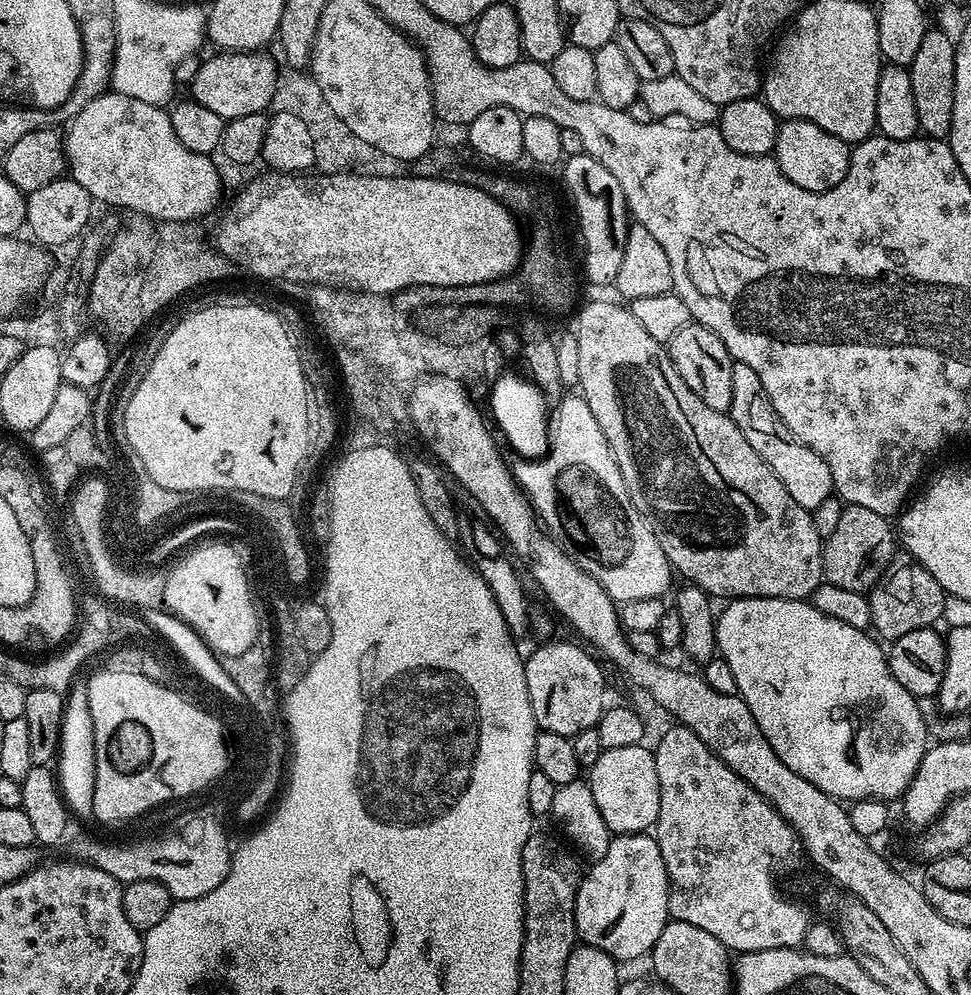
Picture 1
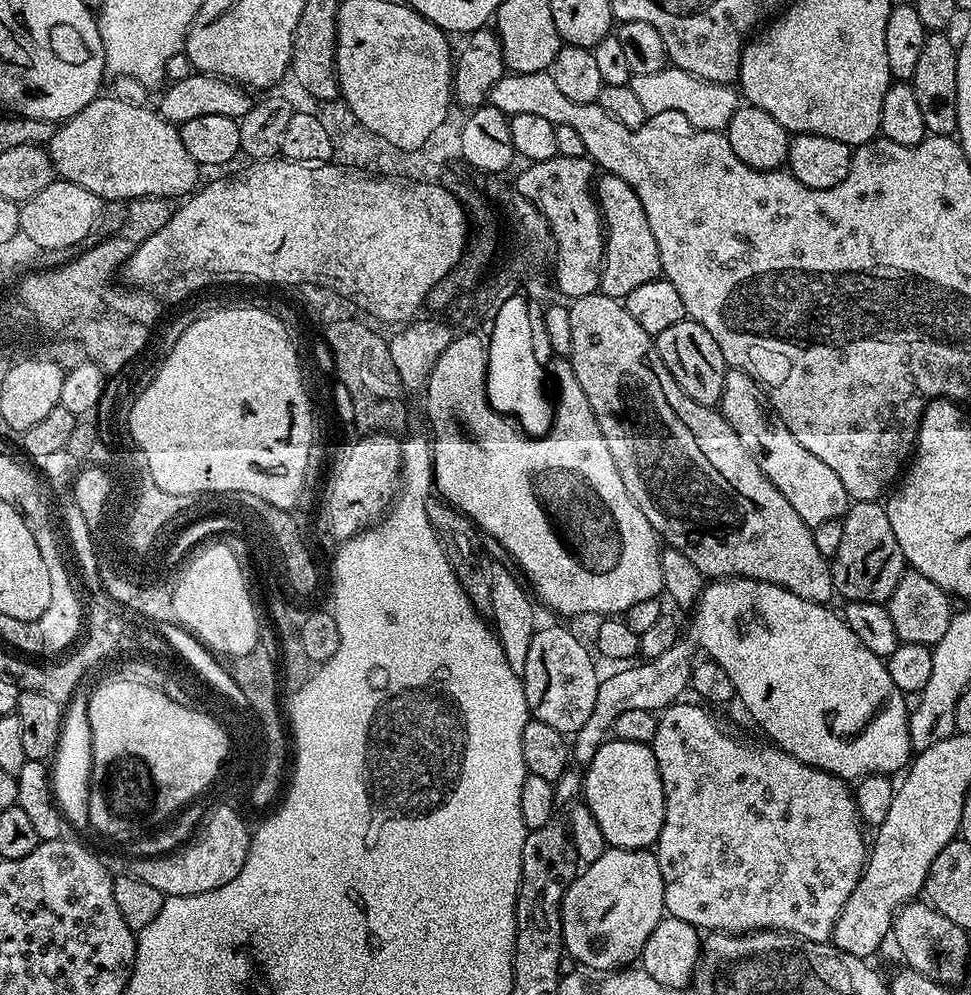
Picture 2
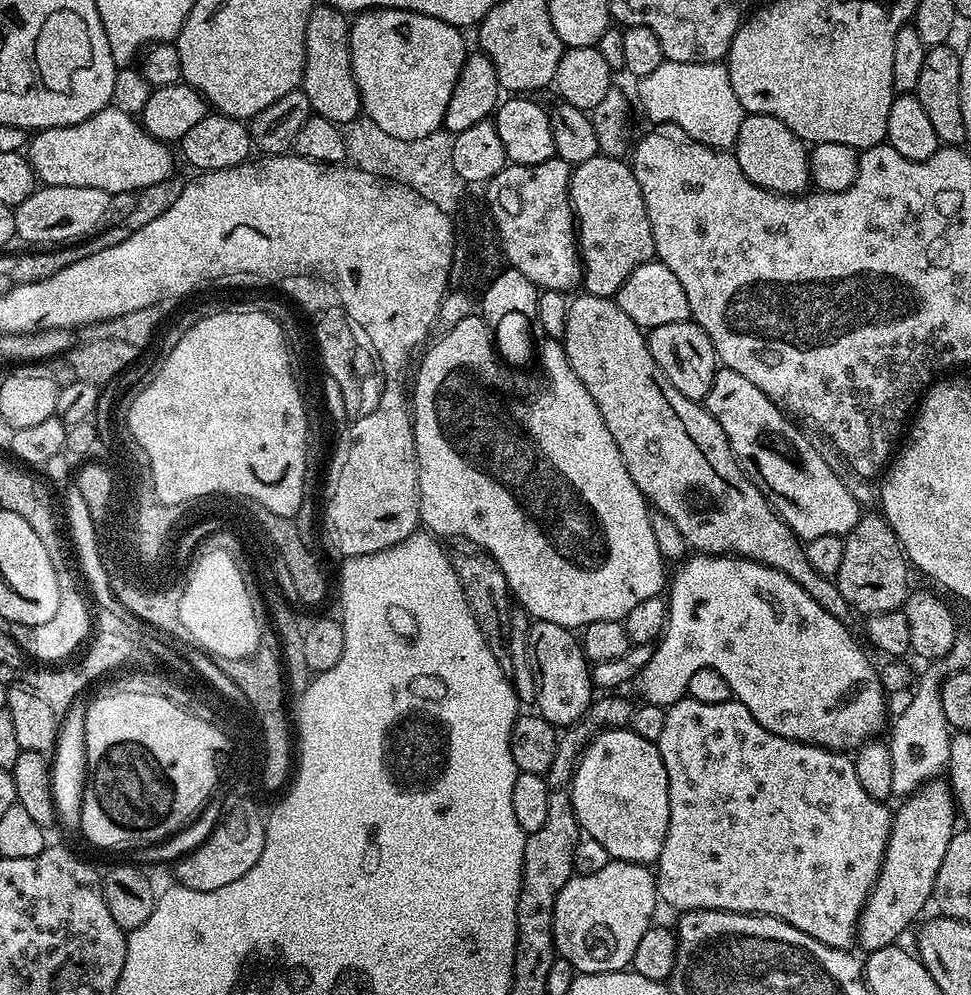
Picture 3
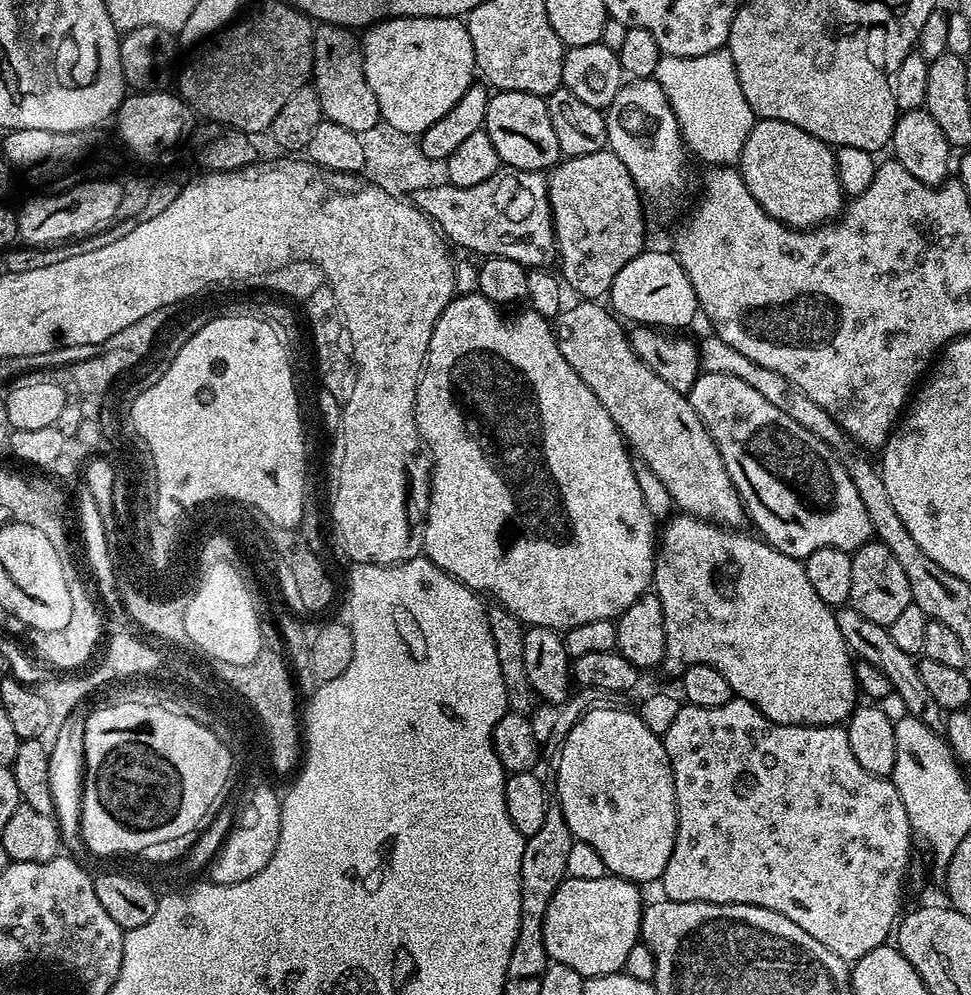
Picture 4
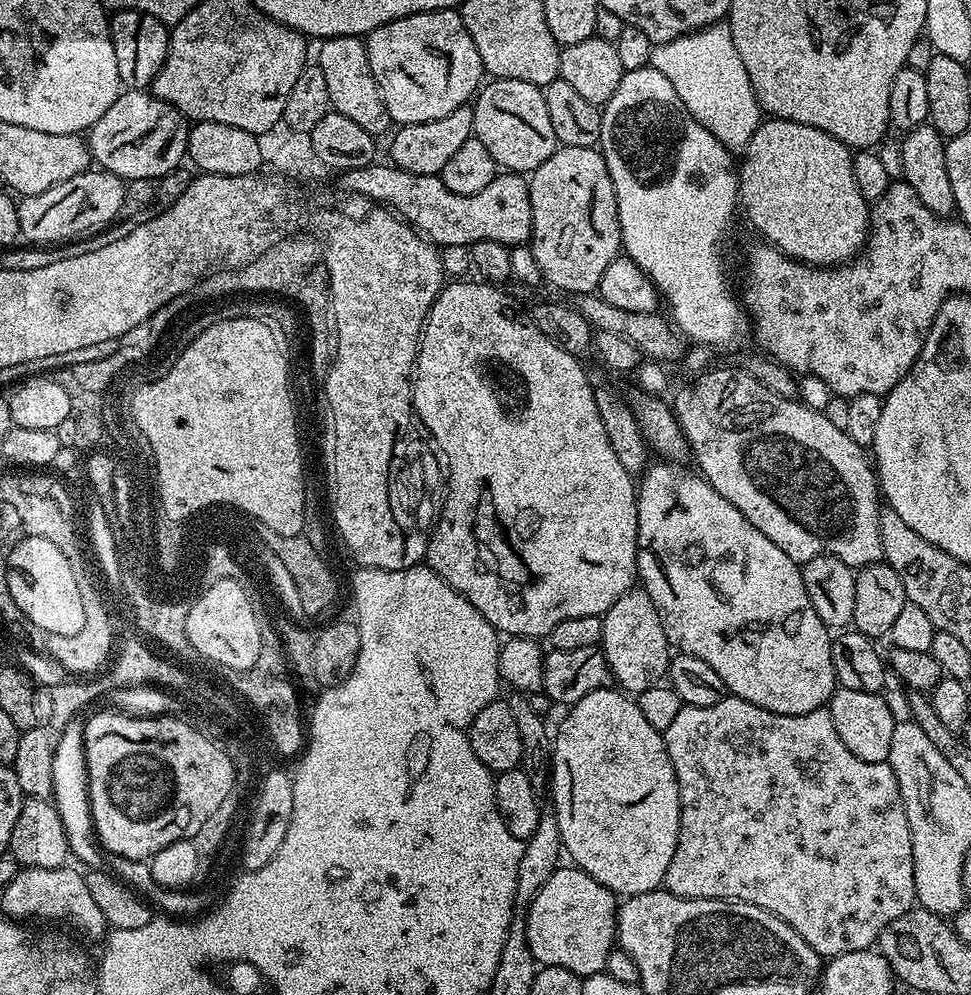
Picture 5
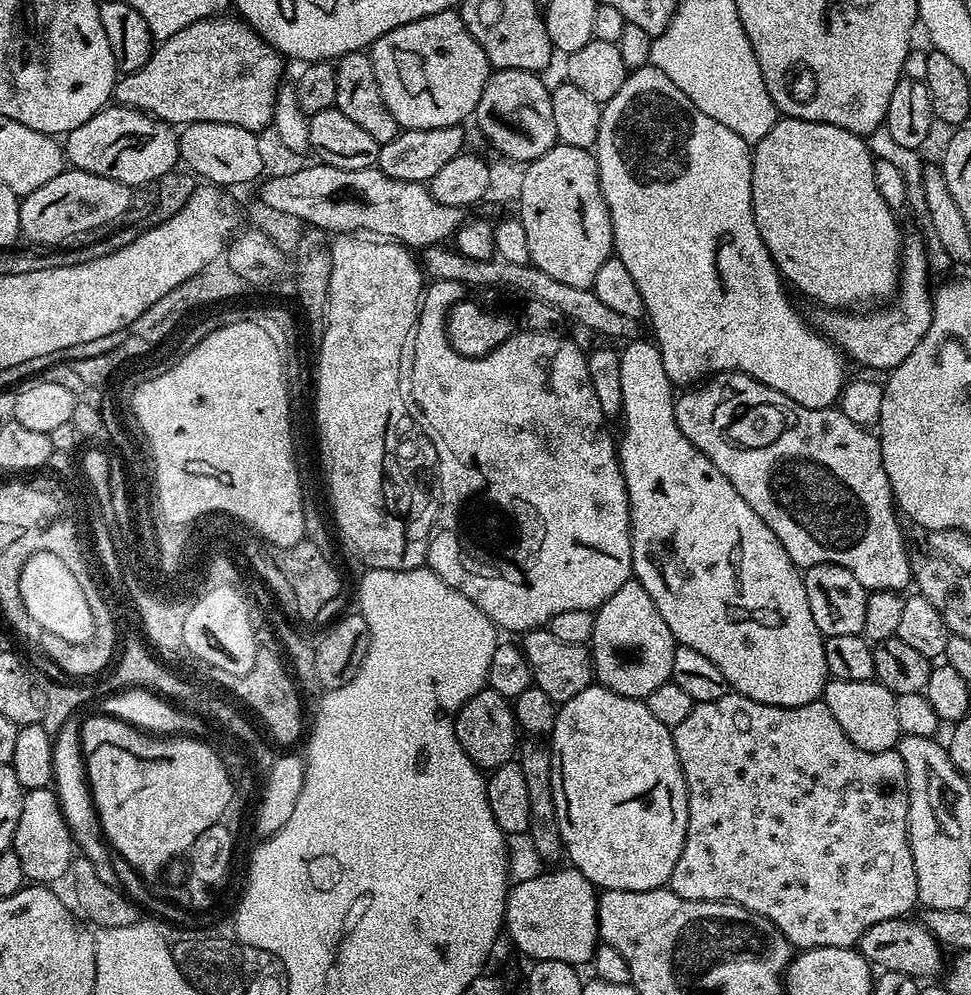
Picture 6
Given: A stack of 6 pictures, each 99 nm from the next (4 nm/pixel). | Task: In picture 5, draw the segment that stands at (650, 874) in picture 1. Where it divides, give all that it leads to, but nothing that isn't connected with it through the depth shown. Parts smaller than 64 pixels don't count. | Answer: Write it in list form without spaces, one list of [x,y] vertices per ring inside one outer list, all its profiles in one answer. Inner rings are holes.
[[[561,866],[538,890],[528,908],[526,938],[537,965],[560,966],[578,977],[601,975],[608,967],[608,956],[617,947],[616,914],[618,897],[590,874],[575,866]]]

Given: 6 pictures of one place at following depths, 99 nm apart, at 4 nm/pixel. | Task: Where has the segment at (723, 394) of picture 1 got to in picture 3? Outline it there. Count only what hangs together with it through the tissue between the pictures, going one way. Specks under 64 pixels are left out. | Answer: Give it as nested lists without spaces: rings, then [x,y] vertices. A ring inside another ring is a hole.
[[[689,318],[682,322],[670,322],[667,326],[647,329],[646,339],[650,354],[654,354],[654,362],[658,362],[658,370],[666,374],[670,386],[678,390],[678,394],[686,394],[686,398],[702,402],[707,398],[710,386],[714,386],[714,378],[718,371],[718,361],[714,342]]]

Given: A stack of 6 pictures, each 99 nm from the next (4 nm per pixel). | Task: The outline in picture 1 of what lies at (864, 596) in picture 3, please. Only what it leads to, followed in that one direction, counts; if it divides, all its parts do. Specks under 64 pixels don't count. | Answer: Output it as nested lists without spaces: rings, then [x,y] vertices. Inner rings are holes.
[[[845,506],[842,518],[838,521],[838,530],[834,530],[834,534],[823,541],[824,580],[834,586],[842,586],[842,590],[865,594],[871,592],[891,564],[898,548],[893,525],[891,528],[888,524],[891,524],[889,517],[874,514],[874,510],[866,510],[866,506]]]

